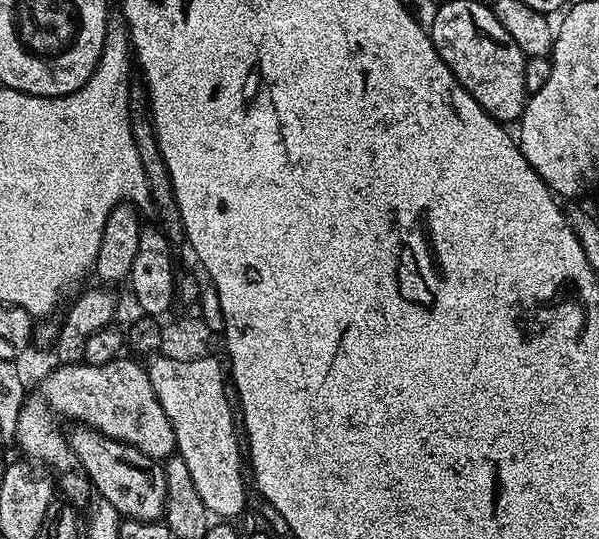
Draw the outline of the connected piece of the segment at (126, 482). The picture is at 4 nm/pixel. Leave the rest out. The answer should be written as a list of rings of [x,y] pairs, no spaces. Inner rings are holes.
[[[75,428],[68,444],[73,456],[82,463],[85,473],[97,496],[113,507],[123,518],[132,521],[157,521],[166,511],[166,471],[155,458],[144,455],[136,447],[123,441],[103,437],[94,429]]]

